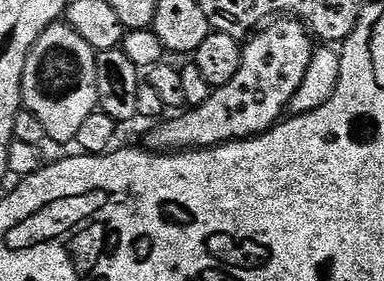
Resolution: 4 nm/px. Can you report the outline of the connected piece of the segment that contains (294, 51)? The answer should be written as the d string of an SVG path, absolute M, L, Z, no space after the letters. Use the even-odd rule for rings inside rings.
M282 16L263 25L243 45L236 76L232 76L228 84L219 86L210 93L204 104L182 112L187 114L182 114L179 118L167 117L151 125L154 127L146 134L145 149L181 152L207 146L223 146L225 142L255 138L257 134L277 126L289 111L292 96L296 96L296 88L300 88L304 72L308 72L308 64L312 64L315 49L316 42L310 31L293 16Z

